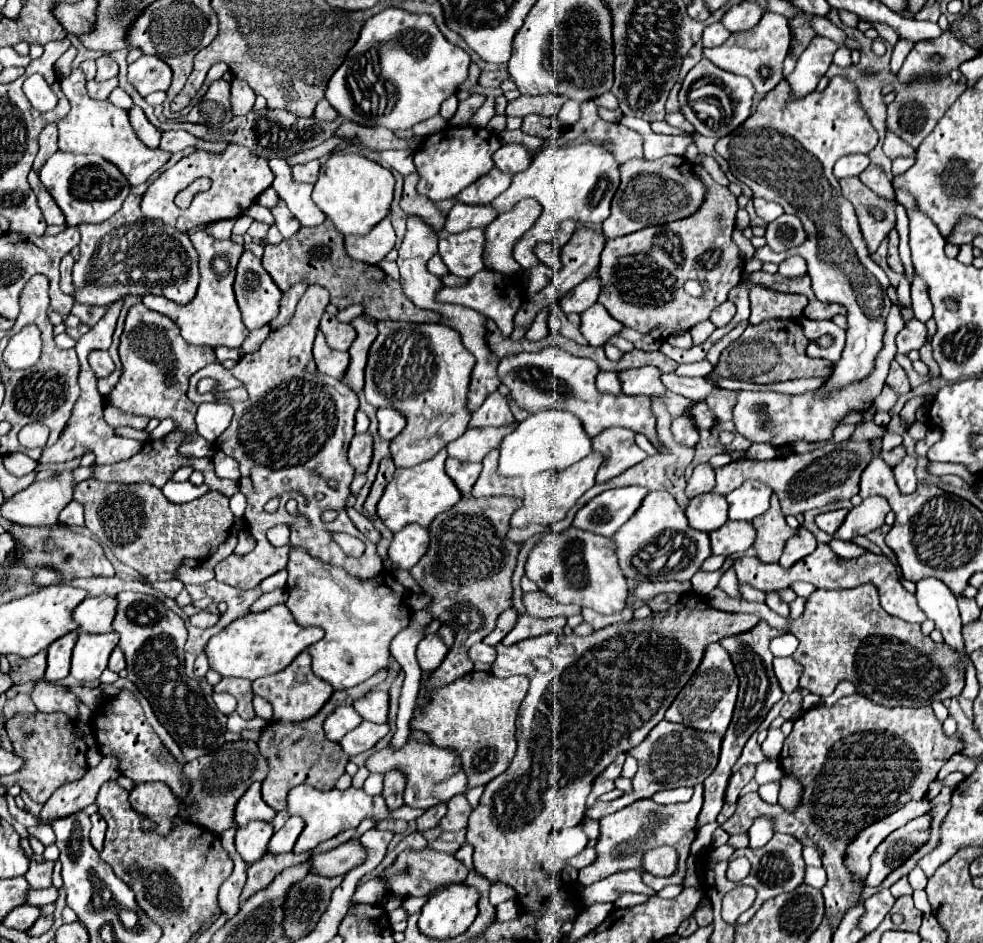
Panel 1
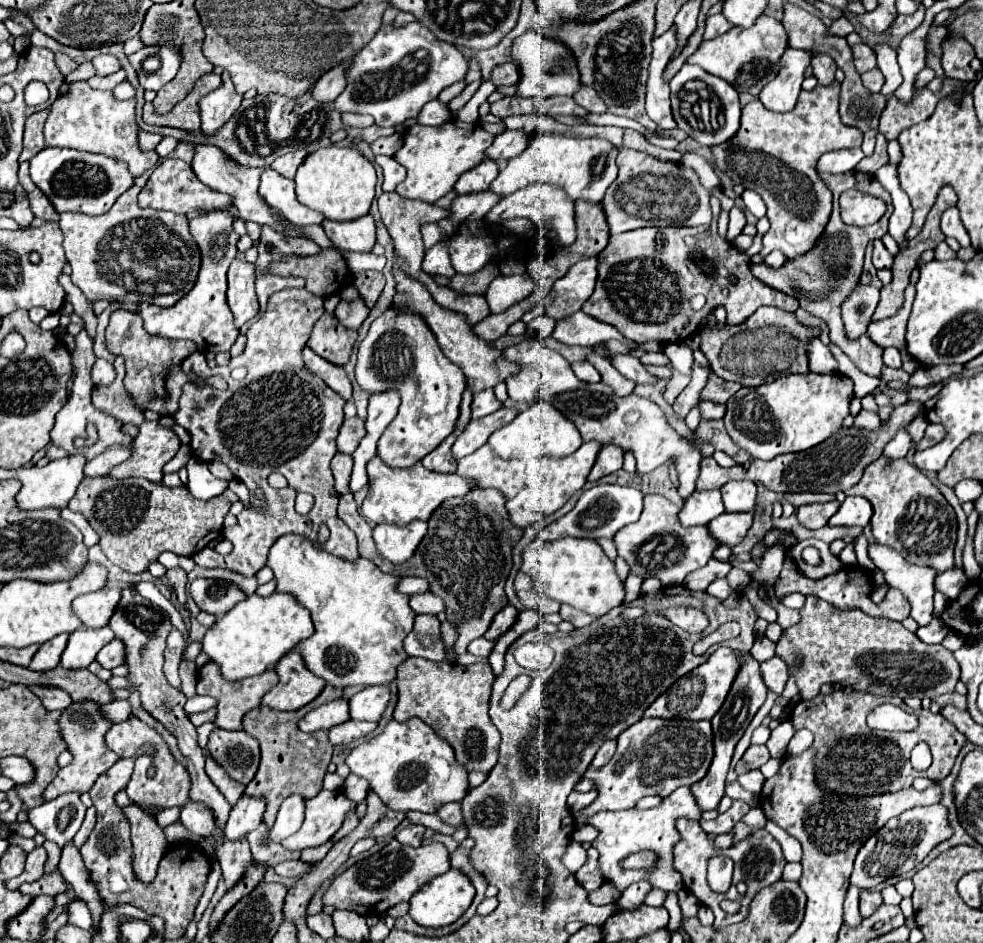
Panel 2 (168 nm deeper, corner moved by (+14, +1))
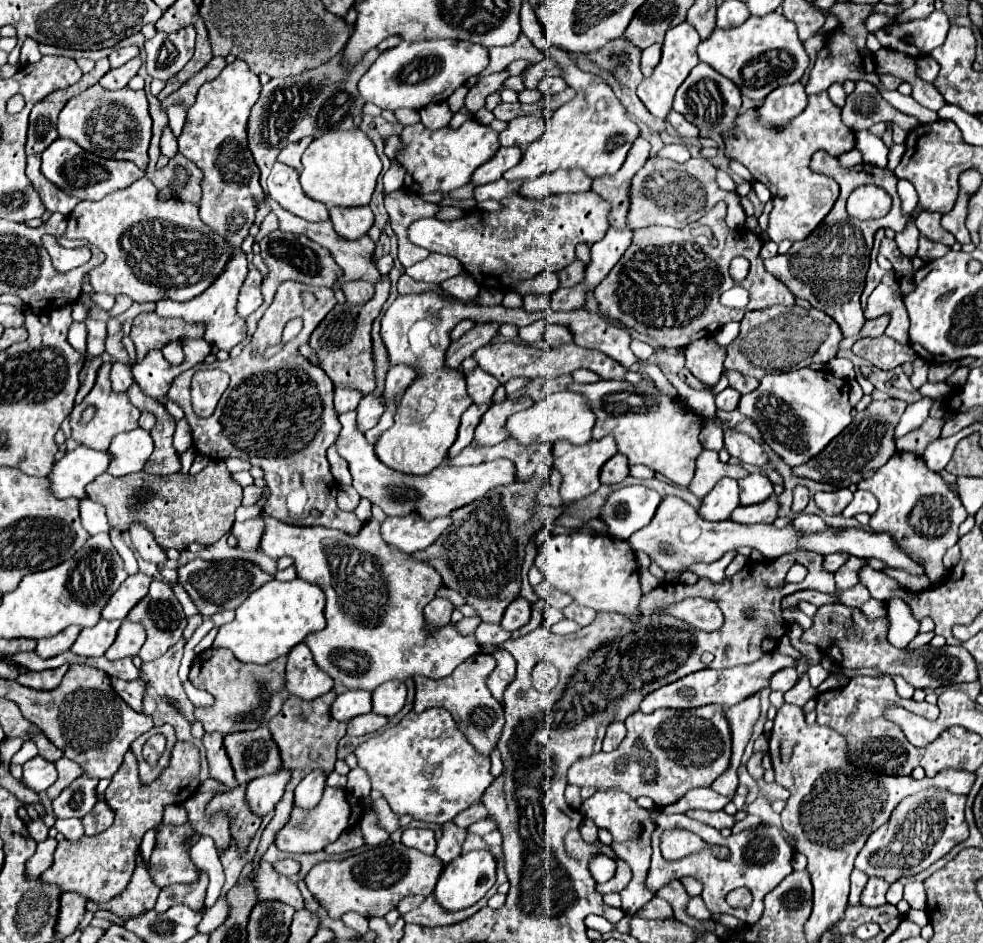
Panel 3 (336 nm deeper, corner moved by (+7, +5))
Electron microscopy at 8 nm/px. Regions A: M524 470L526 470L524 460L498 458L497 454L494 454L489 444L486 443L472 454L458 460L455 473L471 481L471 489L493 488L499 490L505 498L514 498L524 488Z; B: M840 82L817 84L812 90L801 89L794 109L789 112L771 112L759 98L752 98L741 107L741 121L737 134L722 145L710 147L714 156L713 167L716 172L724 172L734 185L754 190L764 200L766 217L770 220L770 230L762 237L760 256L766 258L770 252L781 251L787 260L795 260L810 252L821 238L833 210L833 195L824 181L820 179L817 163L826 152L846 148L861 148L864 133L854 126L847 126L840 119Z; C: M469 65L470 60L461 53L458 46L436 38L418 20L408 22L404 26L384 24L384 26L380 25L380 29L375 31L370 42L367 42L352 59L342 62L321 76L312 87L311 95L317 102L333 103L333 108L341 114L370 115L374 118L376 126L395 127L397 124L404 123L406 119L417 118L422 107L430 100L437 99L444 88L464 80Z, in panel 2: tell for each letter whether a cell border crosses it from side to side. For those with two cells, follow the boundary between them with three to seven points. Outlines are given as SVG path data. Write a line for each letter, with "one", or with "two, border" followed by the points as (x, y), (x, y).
A: one
B: one
C: two, border (351, 59), (344, 71), (345, 85), (333, 99), (333, 102)

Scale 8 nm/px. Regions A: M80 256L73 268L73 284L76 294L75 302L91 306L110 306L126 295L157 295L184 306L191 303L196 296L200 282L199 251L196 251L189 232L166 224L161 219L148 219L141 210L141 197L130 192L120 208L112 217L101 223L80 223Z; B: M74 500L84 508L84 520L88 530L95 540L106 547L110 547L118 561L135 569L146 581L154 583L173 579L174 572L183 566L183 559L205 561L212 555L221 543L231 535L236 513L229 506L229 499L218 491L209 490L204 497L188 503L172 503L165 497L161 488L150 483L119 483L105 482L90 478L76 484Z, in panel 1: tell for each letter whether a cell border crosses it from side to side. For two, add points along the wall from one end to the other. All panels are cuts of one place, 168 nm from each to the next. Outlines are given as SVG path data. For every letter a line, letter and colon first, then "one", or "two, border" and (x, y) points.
A: one
B: one

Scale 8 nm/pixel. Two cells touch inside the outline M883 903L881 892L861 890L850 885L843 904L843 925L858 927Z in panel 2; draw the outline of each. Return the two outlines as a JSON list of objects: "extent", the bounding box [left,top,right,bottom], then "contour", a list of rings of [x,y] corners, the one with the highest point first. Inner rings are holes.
[{"extent":[843,885,862,927],"contour":[[[850,885],[843,904],[843,925],[858,927],[862,923],[862,915],[859,912],[859,897],[861,889]]]},{"extent":[859,890,883,918],"contour":[[[861,890],[859,897],[859,912],[862,918],[868,918],[883,903],[881,892],[870,892],[869,890]]]}]

